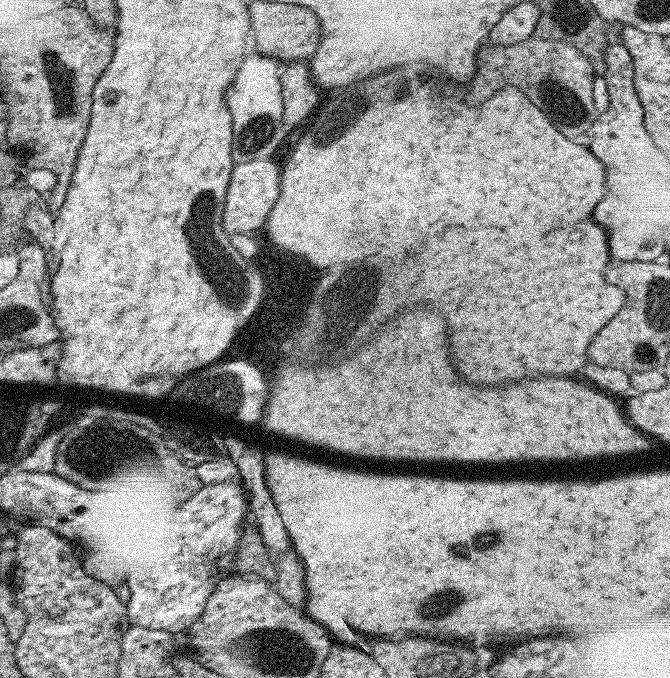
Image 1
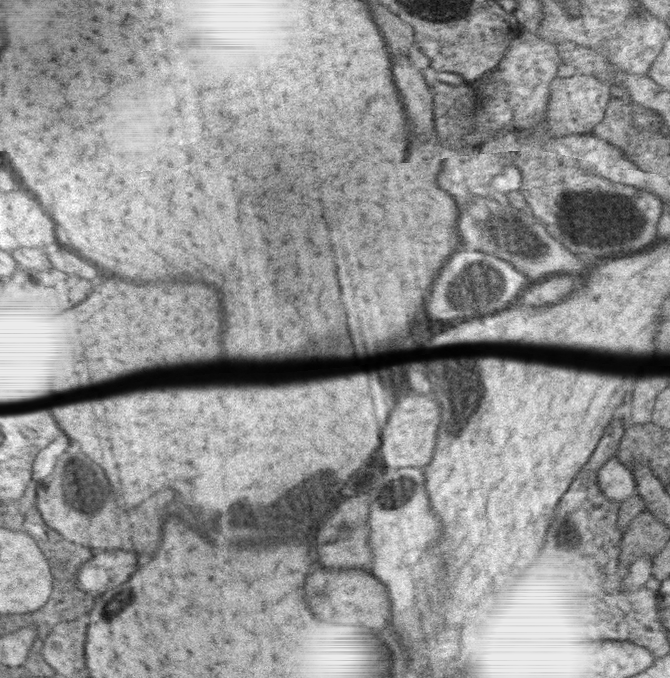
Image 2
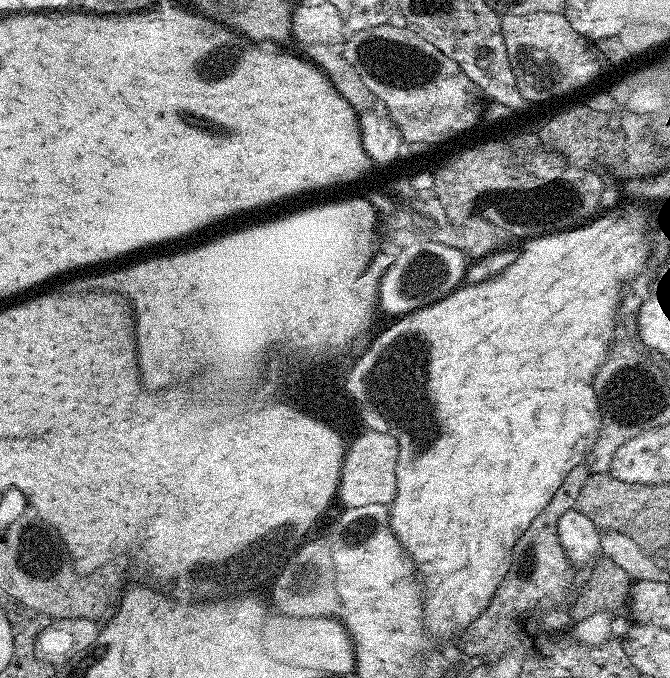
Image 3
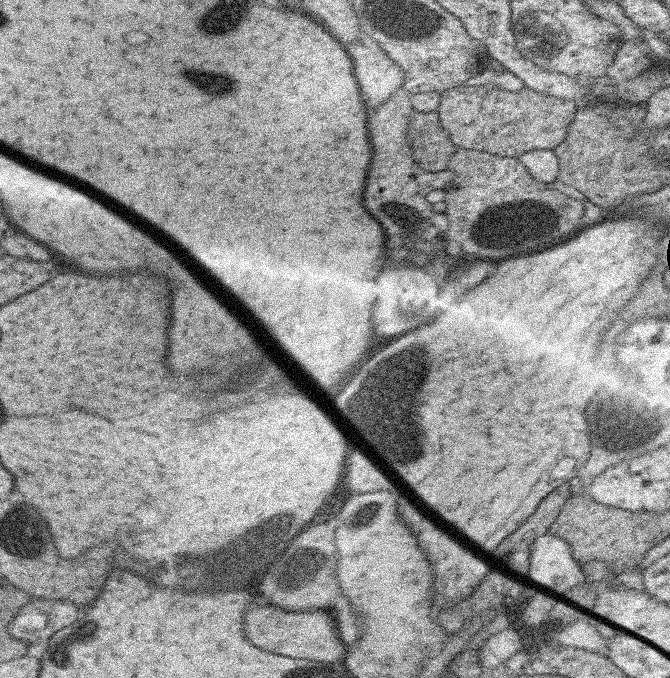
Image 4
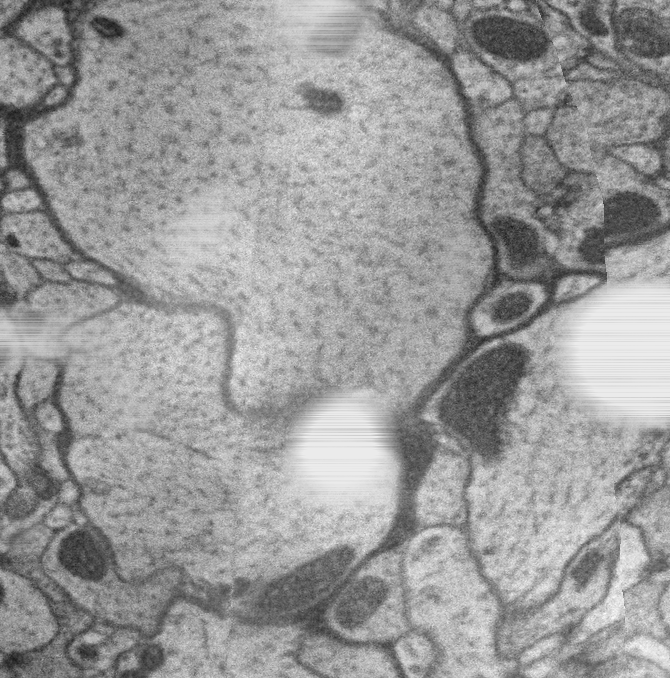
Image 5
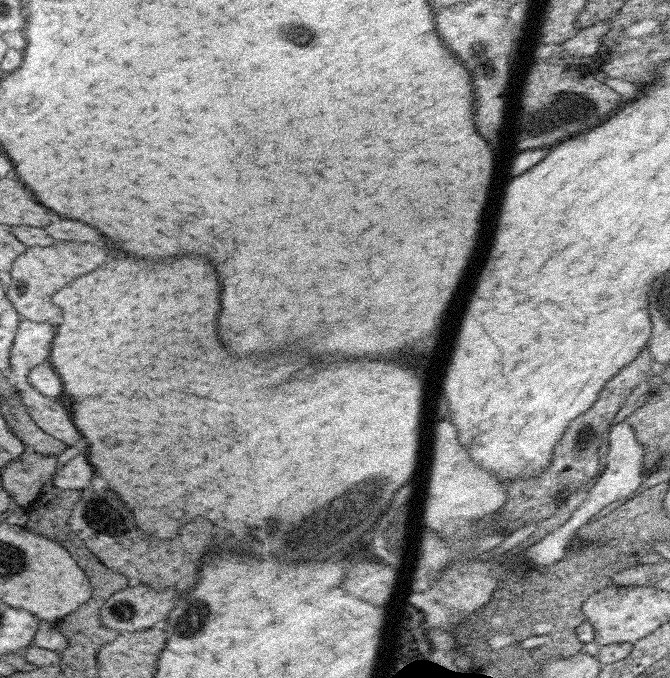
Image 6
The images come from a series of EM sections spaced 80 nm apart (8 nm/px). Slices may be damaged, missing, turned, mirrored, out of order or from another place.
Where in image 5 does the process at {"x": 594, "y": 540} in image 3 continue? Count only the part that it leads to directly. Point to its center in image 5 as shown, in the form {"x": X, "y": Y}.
{"x": 629, "y": 563}

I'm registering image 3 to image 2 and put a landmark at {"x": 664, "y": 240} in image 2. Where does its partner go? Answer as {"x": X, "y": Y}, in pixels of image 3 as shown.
{"x": 604, "y": 221}

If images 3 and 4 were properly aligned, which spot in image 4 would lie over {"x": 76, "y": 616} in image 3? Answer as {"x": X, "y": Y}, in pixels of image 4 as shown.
{"x": 58, "y": 591}

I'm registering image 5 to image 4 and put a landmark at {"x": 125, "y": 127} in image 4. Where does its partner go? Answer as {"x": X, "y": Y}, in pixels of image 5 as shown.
{"x": 233, "y": 136}

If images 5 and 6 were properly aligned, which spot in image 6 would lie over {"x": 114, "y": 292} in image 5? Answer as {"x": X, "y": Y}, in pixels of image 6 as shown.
{"x": 98, "y": 247}

